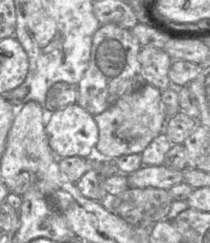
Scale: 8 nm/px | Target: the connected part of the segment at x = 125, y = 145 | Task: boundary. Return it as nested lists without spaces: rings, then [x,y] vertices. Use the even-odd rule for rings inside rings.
[[[146,83],[120,97],[105,111],[95,115],[94,119],[99,129],[94,153],[100,157],[119,158],[123,155],[141,154],[149,143],[164,131],[167,115],[161,100],[161,90]]]

